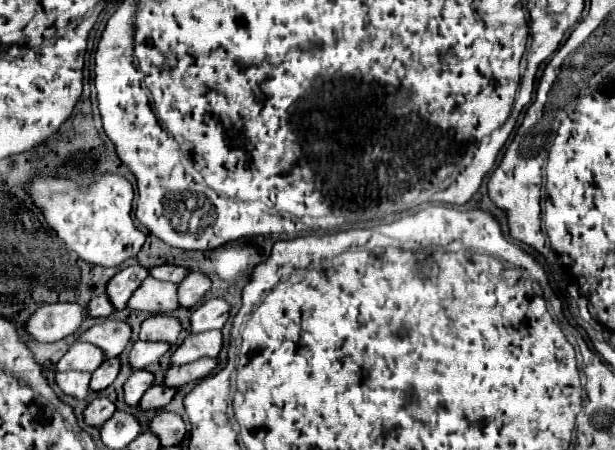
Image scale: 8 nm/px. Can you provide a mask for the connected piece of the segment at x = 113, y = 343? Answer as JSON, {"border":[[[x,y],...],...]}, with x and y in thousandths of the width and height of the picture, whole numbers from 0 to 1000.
{"border":[[[172,711],[172,716],[156,720],[146,733],[140,733],[127,756],[156,764],[159,773],[169,778],[169,787],[176,796],[185,796],[185,791],[195,791],[202,782],[202,773],[208,769],[211,742],[215,742],[211,720],[189,716],[189,711]]]}

